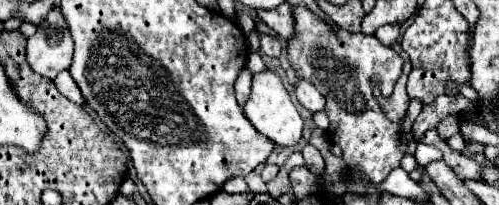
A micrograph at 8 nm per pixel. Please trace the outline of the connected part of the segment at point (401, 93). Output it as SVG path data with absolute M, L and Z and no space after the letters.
M405 74L401 75L395 85L393 94L389 98L384 98L381 95L378 83L373 85L373 94L380 101L381 108L389 119L398 123L404 118L410 103L410 97L406 91L407 77Z

